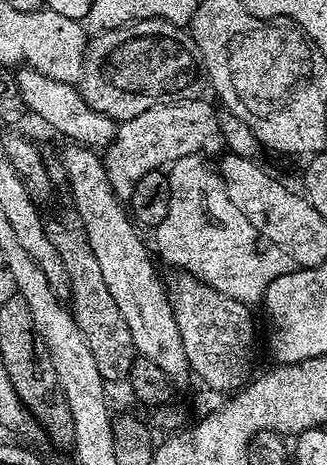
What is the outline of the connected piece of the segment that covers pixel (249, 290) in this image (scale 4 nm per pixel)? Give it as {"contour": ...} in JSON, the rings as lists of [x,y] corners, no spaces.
{"contour":[[[201,156],[182,157],[169,166],[171,202],[168,203],[168,215],[164,221],[153,230],[154,241],[158,244],[158,253],[170,265],[178,269],[187,269],[187,274],[193,275],[199,282],[210,286],[223,298],[243,303],[256,303],[263,300],[266,288],[274,279],[291,268],[292,262],[281,251],[261,253],[258,250],[260,238],[236,206],[226,194],[226,184],[213,168],[202,162]]]}

